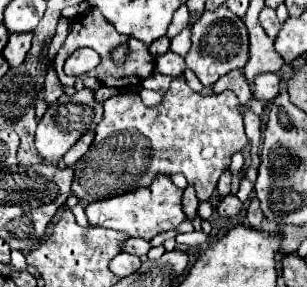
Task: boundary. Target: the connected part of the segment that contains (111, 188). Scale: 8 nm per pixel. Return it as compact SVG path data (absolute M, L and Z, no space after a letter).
M182 76L172 80L172 84L170 84L170 88L168 88L168 92L166 92L166 96L164 96L164 100L162 100L158 106L152 106L152 108L144 106L142 100L140 100L140 96L138 96L136 92L120 92L120 94L116 94L116 96L112 96L112 98L108 98L108 100L104 102L104 120L102 120L102 122L96 126L96 130L94 130L94 132L96 132L94 142L92 142L90 150L88 150L88 152L76 162L76 166L74 166L72 192L74 192L82 202L90 204L90 202L96 202L96 200L104 200L104 198L110 198L110 196L124 194L124 192L128 192L128 190L132 190L132 188L148 186L156 174L184 174L186 180L188 180L188 184L196 188L198 200L200 200L200 202L210 200L210 196L212 196L212 192L214 192L214 188L216 188L216 184L218 184L218 178L220 178L220 176L228 170L228 166L230 166L230 158L232 158L236 152L242 152L242 148L244 148L246 142L248 142L248 140L246 140L246 134L244 134L242 116L242 108L244 107L248 108L247 105L240 106L240 100L236 98L234 92L226 90L226 92L222 92L222 94L206 94L206 96L204 96L204 94L198 94L198 92L190 90L190 86L186 84L186 80L184 80Z

